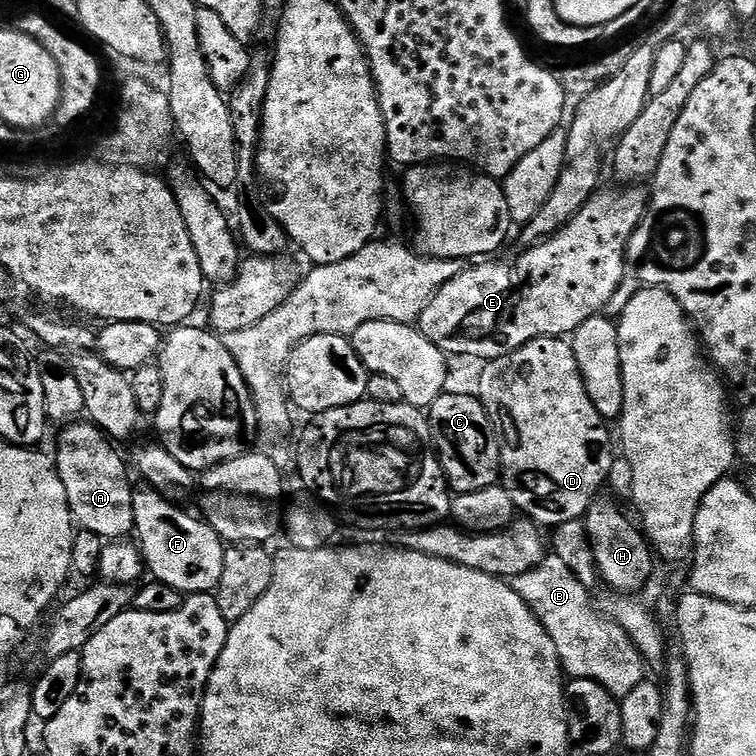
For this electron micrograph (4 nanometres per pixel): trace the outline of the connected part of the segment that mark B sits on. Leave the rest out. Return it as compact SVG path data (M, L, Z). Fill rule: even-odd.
M545 555L538 566L516 575L510 583L550 634L558 651L561 671L569 679L596 681L621 700L646 678L646 665L632 639L597 610L590 598L591 591L578 581L562 558Z

